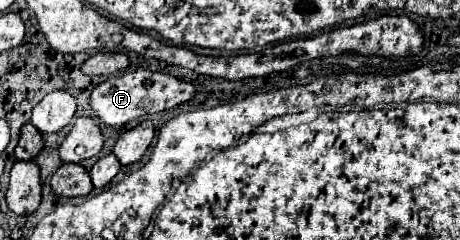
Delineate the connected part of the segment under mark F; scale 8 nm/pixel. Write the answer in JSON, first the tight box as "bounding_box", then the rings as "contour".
{"bounding_box":[90,70,194,126],"contour":[[[134,70],[124,76],[108,78],[106,82],[98,84],[90,96],[90,106],[94,114],[108,126],[124,126],[130,120],[136,120],[140,116],[156,114],[168,108],[174,108],[178,104],[190,102],[194,98],[194,84],[178,80],[168,74],[150,72],[150,70]]]}

